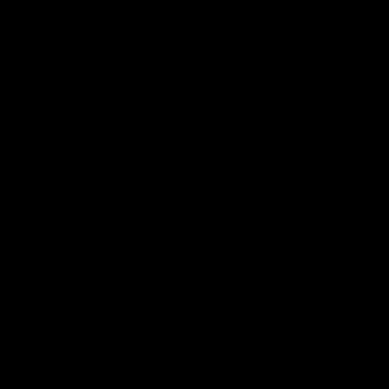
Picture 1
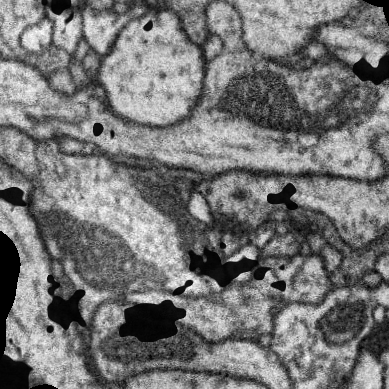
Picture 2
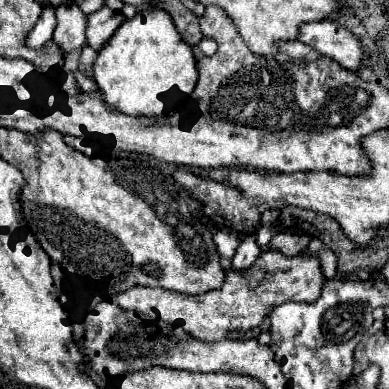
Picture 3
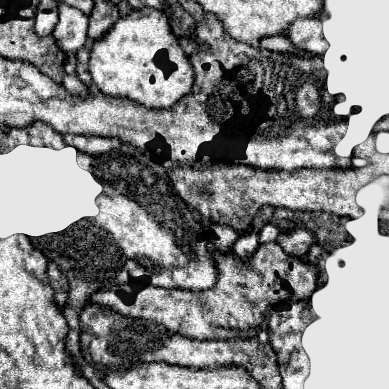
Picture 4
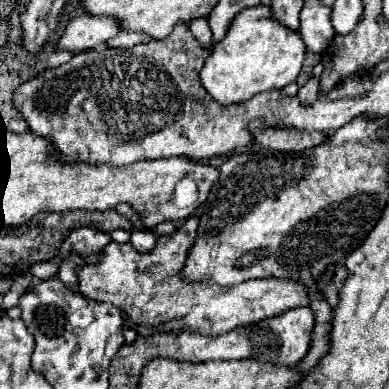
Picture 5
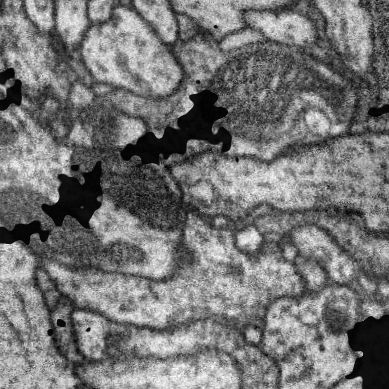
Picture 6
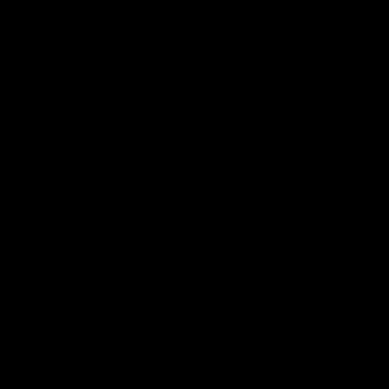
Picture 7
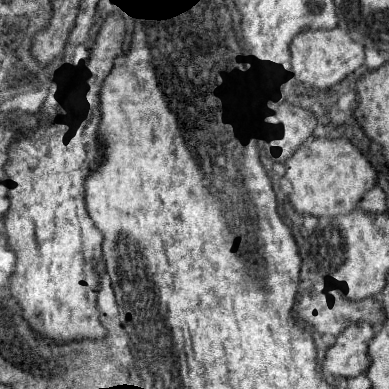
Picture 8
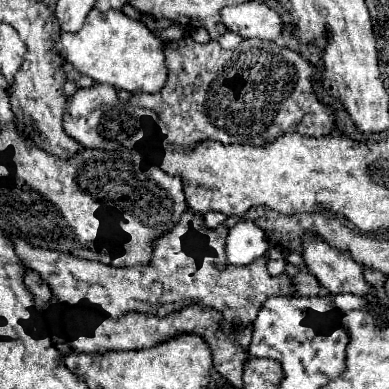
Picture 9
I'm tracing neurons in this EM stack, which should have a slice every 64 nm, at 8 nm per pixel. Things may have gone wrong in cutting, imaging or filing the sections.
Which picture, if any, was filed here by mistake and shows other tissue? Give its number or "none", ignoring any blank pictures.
8

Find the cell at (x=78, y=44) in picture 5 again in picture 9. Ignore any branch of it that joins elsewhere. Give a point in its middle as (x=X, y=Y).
(x=255, y=19)

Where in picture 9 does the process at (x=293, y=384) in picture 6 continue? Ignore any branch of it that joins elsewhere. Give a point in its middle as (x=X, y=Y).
(x=305, y=334)

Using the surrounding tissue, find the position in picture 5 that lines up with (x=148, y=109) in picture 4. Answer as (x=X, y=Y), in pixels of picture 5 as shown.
(x=240, y=109)

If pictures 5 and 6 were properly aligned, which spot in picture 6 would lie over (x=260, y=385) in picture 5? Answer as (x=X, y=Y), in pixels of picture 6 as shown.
(x=128, y=385)

